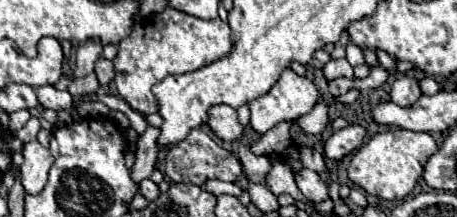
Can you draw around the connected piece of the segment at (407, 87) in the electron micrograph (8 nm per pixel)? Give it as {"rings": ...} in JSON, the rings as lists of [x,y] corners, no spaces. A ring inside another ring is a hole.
{"rings":[[[413,74],[397,76],[391,88],[391,100],[399,106],[411,106],[421,96],[419,80]]]}

